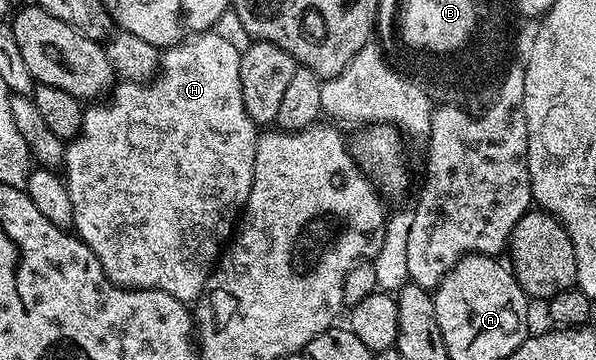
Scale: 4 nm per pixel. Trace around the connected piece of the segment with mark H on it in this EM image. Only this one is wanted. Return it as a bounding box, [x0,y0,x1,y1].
[62,30,257,301]

